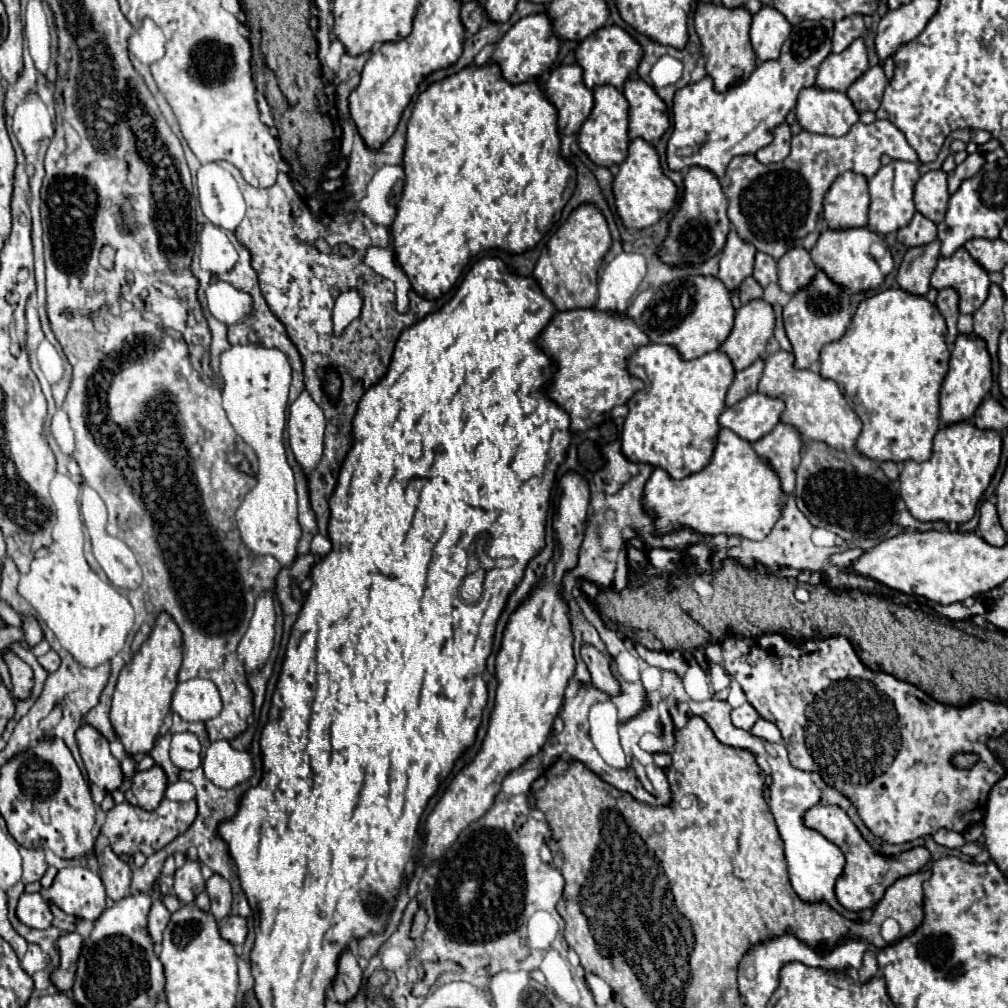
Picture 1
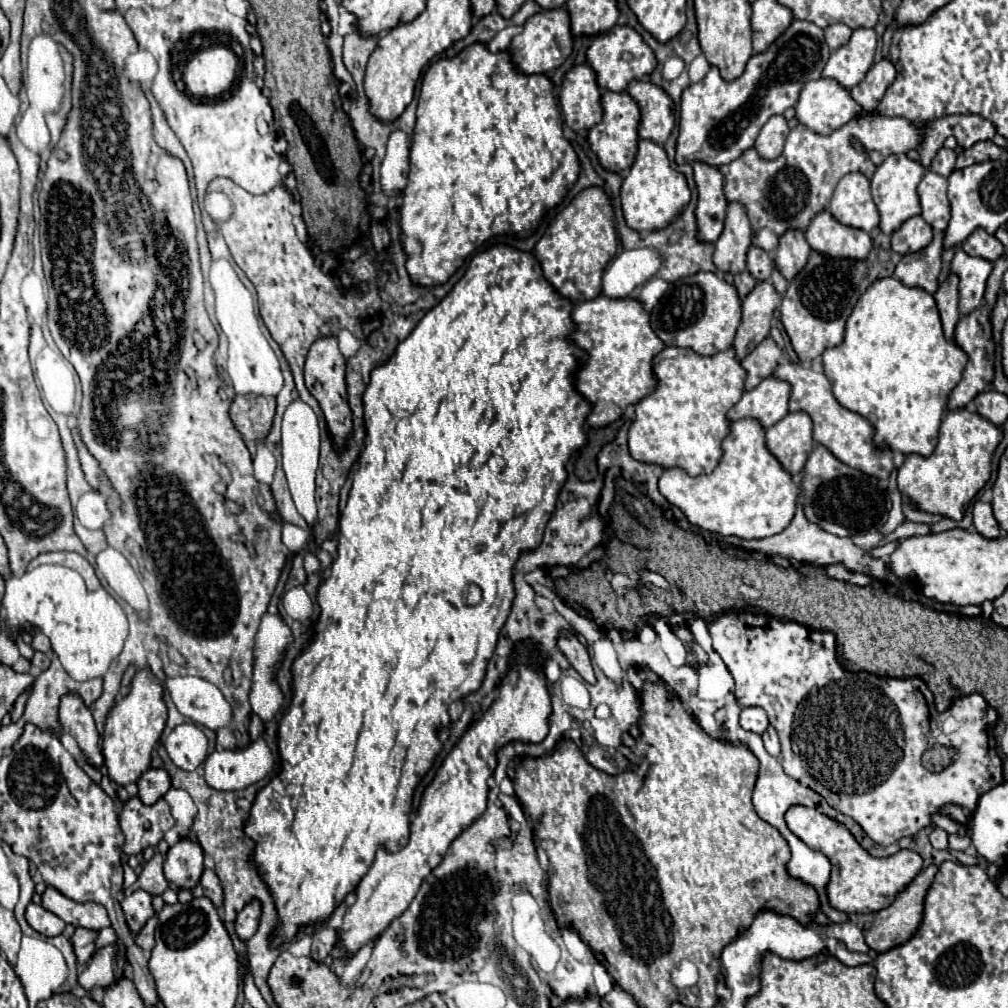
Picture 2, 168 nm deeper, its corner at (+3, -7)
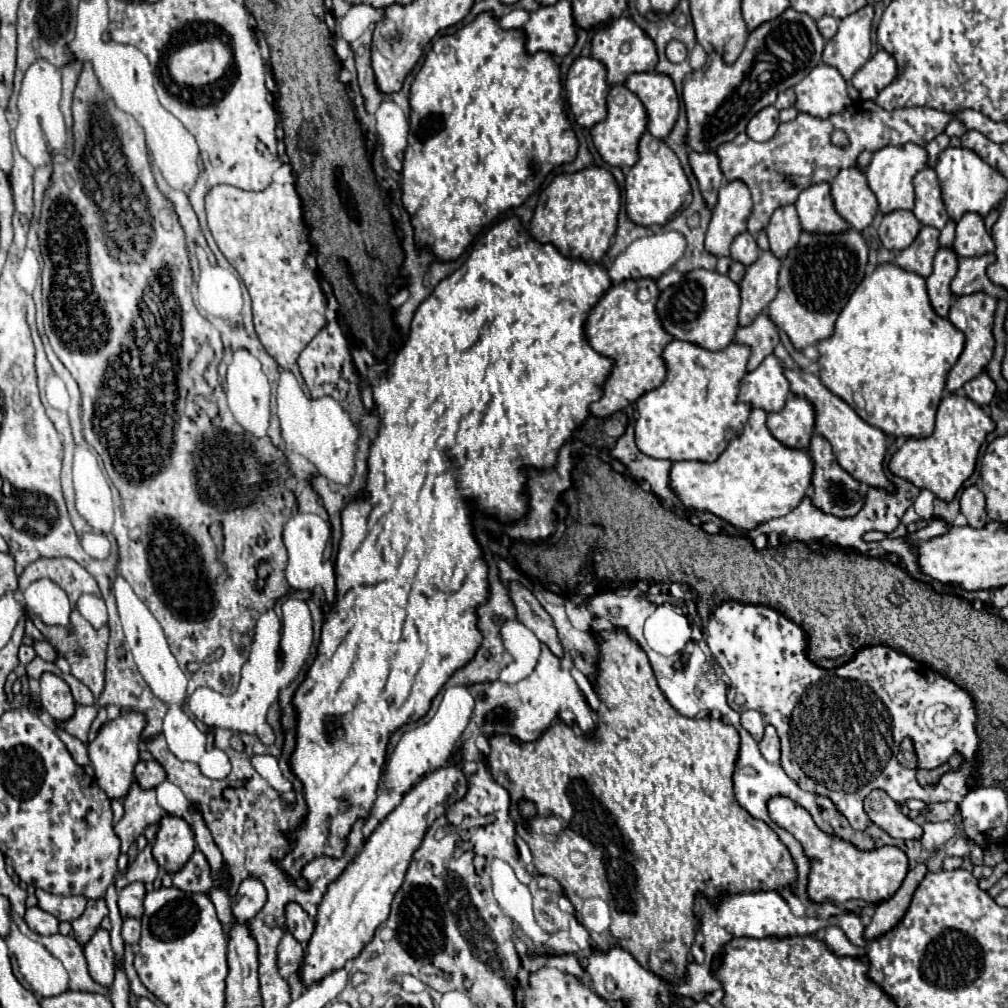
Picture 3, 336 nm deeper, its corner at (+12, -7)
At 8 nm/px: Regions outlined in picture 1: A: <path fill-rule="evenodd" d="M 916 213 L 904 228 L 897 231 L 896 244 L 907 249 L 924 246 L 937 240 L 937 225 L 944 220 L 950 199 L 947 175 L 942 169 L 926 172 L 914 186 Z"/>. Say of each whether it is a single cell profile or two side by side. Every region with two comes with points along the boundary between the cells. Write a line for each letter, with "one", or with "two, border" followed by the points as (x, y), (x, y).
A: two, border (916, 211), (925, 215), (936, 225)

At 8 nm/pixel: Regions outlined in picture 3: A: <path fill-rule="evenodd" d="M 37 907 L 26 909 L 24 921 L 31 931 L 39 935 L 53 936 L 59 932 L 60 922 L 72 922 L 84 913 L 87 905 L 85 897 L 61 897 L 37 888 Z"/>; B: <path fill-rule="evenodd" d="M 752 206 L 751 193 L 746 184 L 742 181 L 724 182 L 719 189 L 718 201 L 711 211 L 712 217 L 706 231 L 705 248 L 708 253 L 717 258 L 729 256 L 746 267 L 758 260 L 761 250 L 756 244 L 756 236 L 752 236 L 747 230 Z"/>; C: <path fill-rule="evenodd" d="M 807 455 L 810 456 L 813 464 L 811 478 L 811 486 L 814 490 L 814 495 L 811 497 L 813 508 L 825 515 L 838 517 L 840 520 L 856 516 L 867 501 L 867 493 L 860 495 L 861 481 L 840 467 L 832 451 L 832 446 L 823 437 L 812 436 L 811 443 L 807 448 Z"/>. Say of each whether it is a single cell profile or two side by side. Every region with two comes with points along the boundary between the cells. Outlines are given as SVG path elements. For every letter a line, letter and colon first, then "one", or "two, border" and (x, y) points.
A: two, border (37, 907), (39, 906), (50, 912), (60, 921)
B: two, border (746, 231), (742, 232), (731, 243), (729, 256)
C: one

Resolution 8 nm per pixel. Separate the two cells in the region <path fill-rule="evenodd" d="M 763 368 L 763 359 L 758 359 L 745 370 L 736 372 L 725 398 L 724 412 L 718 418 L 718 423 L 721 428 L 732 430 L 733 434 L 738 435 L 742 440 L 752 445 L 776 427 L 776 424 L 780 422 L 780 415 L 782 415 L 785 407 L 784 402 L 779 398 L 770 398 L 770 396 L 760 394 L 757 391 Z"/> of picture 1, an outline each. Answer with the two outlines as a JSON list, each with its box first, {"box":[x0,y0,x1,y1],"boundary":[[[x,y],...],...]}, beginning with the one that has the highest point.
[{"box":[725,359,763,408],"boundary":[[[758,359],[745,370],[736,372],[732,385],[729,387],[725,398],[725,408],[734,406],[736,402],[744,400],[749,394],[754,394],[754,392],[757,391],[763,368],[763,359]]]},{"box":[718,391,784,445],"boundary":[[[756,391],[734,406],[725,408],[718,423],[721,428],[732,430],[733,434],[754,445],[780,422],[784,407],[779,398],[770,398]]]}]

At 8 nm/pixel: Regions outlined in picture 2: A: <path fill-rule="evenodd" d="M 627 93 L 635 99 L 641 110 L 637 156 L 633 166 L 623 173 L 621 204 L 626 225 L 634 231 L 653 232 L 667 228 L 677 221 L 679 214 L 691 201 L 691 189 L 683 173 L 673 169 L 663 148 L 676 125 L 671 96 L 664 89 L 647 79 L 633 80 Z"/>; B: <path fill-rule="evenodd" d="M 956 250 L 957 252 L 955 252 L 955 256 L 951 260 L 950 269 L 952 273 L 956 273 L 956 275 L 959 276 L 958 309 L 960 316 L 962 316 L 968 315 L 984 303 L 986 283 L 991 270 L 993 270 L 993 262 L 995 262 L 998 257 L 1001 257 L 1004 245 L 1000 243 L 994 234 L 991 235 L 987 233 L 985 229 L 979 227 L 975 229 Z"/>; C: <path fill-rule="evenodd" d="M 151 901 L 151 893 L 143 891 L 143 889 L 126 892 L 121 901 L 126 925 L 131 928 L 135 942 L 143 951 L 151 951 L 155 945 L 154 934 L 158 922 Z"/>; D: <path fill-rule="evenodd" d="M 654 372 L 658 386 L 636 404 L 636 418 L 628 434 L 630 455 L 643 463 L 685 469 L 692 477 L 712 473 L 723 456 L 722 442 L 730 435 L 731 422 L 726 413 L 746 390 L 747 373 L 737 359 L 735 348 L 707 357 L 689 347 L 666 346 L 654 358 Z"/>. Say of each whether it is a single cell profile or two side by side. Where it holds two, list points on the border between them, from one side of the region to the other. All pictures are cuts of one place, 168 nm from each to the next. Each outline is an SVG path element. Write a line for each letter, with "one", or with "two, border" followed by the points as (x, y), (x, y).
A: two, border (640, 140), (649, 138), (662, 146)
B: two, border (959, 247), (973, 256), (982, 256), (992, 262)
C: two, border (155, 916), (151, 916), (135, 936)
D: one

